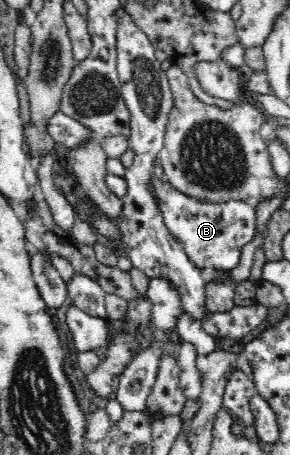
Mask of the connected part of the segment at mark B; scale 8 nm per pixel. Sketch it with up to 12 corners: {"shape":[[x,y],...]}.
{"shape":[[159,177],[164,222],[200,271],[229,271],[256,236],[241,199],[195,199]]}

